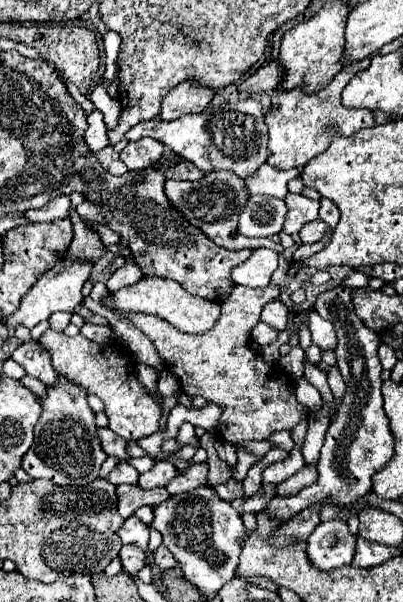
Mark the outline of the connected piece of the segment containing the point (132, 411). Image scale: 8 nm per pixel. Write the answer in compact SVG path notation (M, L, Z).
M46 330L40 342L50 350L52 366L58 374L64 374L72 382L78 382L88 394L96 394L104 402L104 412L110 420L108 428L112 428L118 436L132 442L158 432L158 404L140 384L136 376L136 362L120 342L114 340L96 344L82 334L68 338L56 330Z

